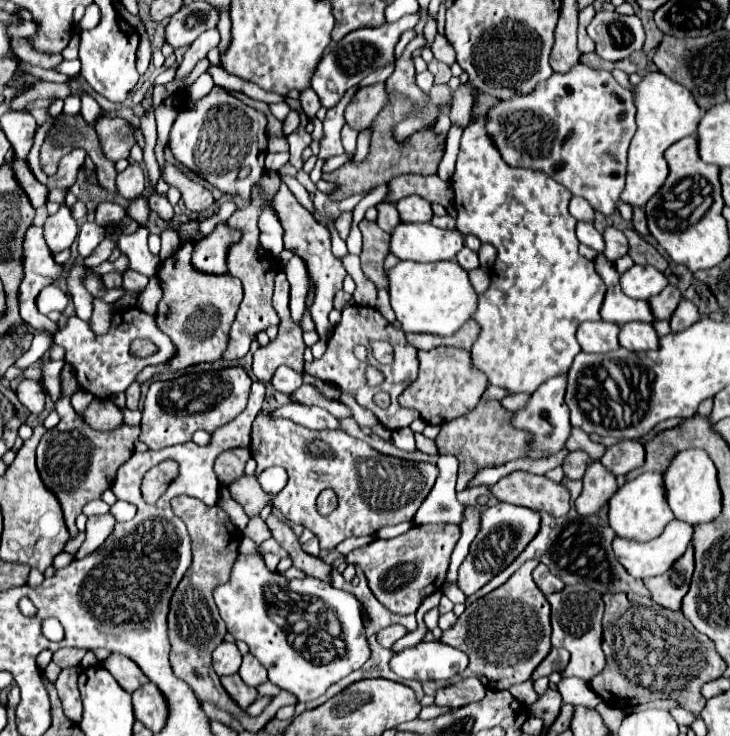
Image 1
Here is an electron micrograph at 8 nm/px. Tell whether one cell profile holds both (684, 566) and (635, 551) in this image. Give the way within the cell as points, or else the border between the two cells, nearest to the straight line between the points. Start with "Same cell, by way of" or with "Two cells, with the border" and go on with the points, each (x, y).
Two cells, with the border (643, 579), (659, 576), (668, 571), (669, 567), (672, 567), (672, 564), (681, 555), (684, 555), (688, 544), (692, 541)

